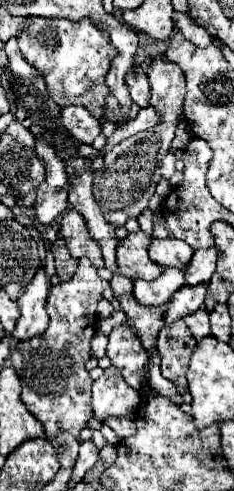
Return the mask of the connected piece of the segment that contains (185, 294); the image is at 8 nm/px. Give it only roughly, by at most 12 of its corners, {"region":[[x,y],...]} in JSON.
{"region":[[184,285],[164,311],[164,327],[200,309],[208,285]]}

